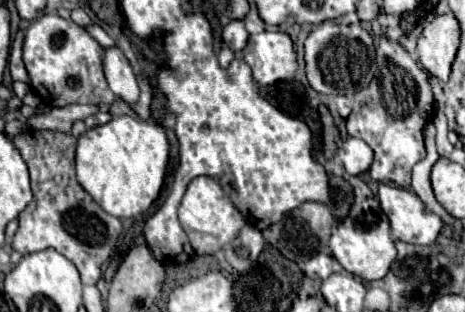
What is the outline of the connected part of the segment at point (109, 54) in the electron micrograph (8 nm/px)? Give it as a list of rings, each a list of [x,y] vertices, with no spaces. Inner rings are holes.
[[[104,48],[102,68],[106,74],[106,80],[116,96],[120,96],[124,102],[132,104],[140,96],[140,88],[136,82],[136,76],[132,72],[130,62],[122,54],[120,48]]]

